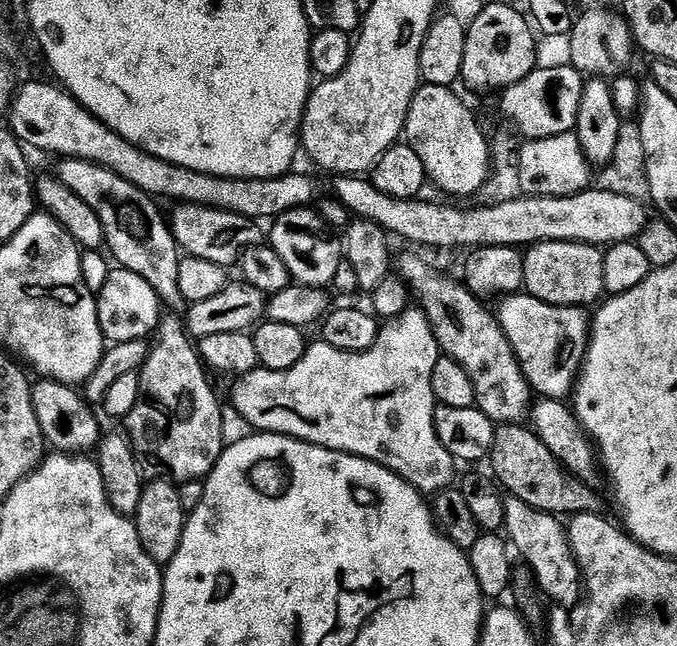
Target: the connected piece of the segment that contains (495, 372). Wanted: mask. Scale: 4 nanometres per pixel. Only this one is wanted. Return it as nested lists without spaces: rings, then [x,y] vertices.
[[[416,256],[399,257],[398,274],[409,289],[420,299],[419,305],[440,343],[443,355],[456,360],[474,382],[475,407],[496,426],[523,425],[534,407],[534,393],[529,384],[499,319],[488,313],[481,297],[474,295],[459,279],[439,276],[428,264]]]

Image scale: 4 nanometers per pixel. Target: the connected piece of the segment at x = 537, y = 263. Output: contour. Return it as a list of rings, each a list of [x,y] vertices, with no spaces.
[[[543,240],[525,252],[528,252],[524,256],[527,295],[554,306],[583,309],[587,309],[588,304],[595,305],[605,295],[604,252],[599,247],[576,244],[572,240]]]

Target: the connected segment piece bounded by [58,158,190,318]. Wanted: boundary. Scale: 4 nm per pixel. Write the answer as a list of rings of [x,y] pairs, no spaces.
[[[65,159],[61,164],[58,178],[73,190],[88,206],[98,214],[102,222],[105,245],[109,253],[121,267],[145,278],[150,283],[161,307],[171,315],[185,317],[190,303],[184,298],[178,284],[179,264],[182,254],[176,237],[162,218],[157,201],[138,190],[124,178],[119,178],[108,168],[99,167],[87,160]]]

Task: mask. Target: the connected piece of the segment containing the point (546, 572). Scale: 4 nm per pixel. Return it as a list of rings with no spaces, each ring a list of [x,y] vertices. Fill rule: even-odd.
[[[509,495],[505,499],[504,528],[511,547],[515,551],[517,548],[524,555],[524,560],[529,564],[527,567],[539,591],[543,595],[545,592],[553,600],[553,605],[561,609],[572,610],[582,600],[582,573],[579,564],[576,563],[575,554],[572,553],[568,529],[559,522],[561,521],[555,515],[535,509],[534,506],[527,505],[514,495]]]

